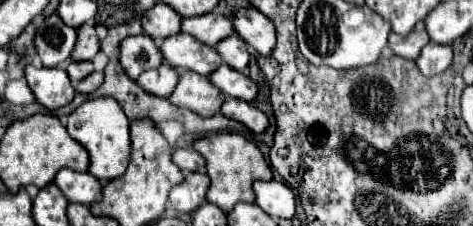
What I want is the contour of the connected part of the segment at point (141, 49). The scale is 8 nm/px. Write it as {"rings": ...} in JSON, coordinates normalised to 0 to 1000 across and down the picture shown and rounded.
{"rings":[[[313,155],[271,164],[254,199],[254,279],[262,288],[262,314],[279,350],[288,350],[300,314],[330,305],[334,288],[342,288],[342,270],[347,270],[347,252],[338,243],[330,181]]]}

